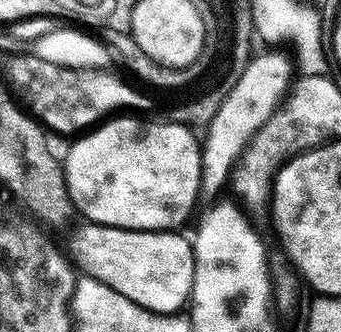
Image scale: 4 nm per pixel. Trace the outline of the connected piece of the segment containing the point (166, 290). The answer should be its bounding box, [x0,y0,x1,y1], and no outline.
[76,223,194,315]

